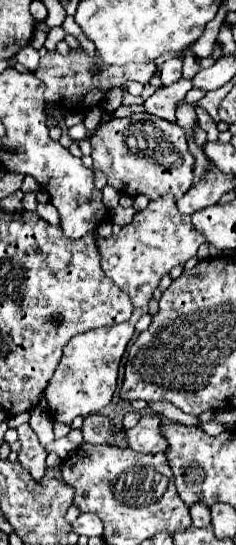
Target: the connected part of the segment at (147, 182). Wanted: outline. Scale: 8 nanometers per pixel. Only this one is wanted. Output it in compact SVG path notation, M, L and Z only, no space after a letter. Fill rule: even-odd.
M146 114L146 120L134 120L134 116L130 116L130 124L126 118L104 122L104 126L98 126L92 134L92 160L92 170L104 172L108 184L126 196L144 194L156 200L164 194L172 194L178 200L192 186L194 158L188 152L184 130L158 116Z

